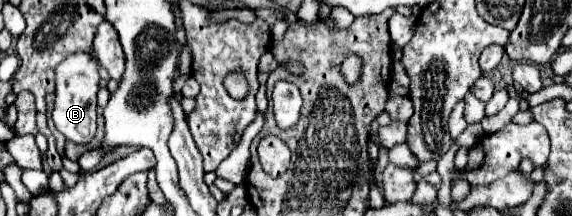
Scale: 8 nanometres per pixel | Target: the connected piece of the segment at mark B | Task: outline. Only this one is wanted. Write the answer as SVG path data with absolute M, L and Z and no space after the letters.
M74 53L74 57L68 57L58 65L56 73L56 101L52 109L52 119L56 129L74 143L90 143L96 133L96 93L100 87L100 75L98 75L98 63L88 53Z

